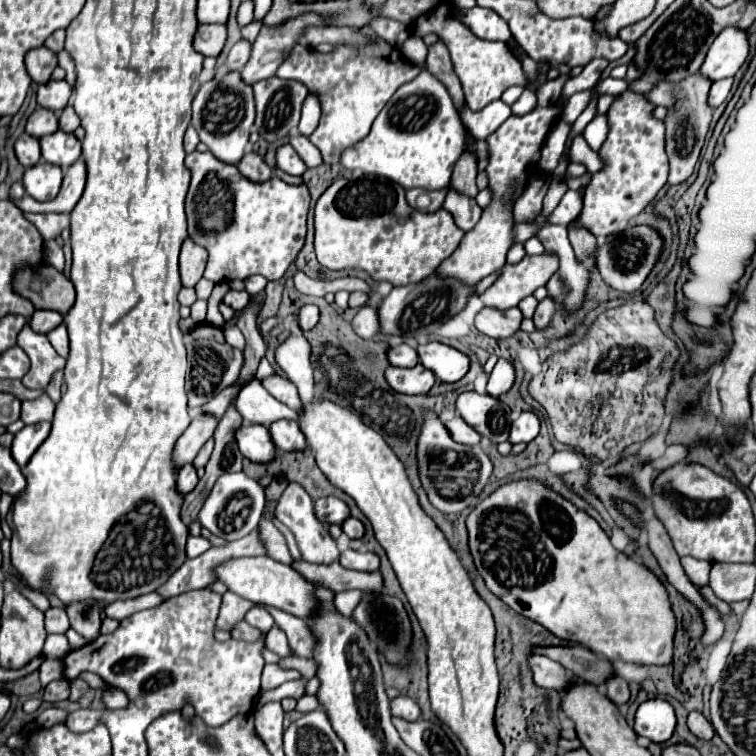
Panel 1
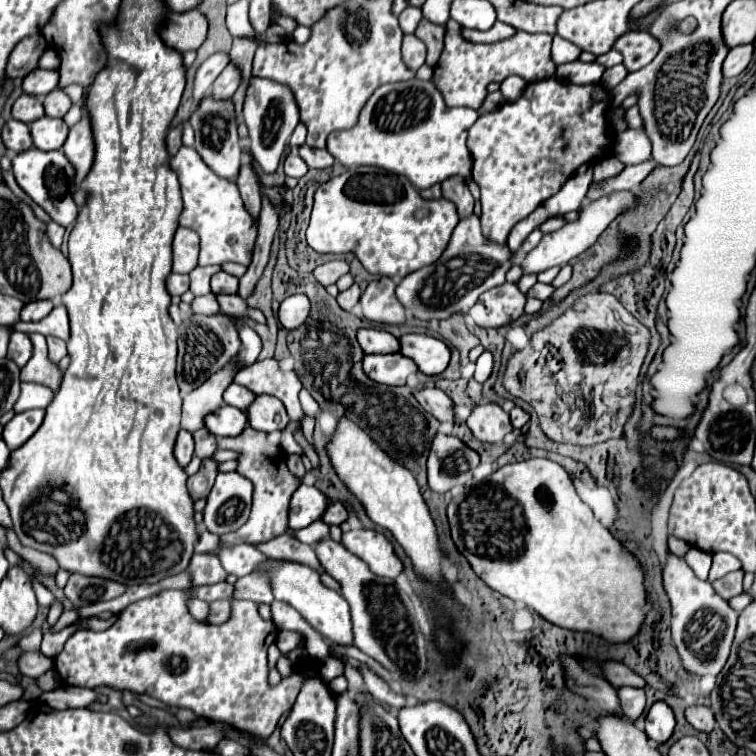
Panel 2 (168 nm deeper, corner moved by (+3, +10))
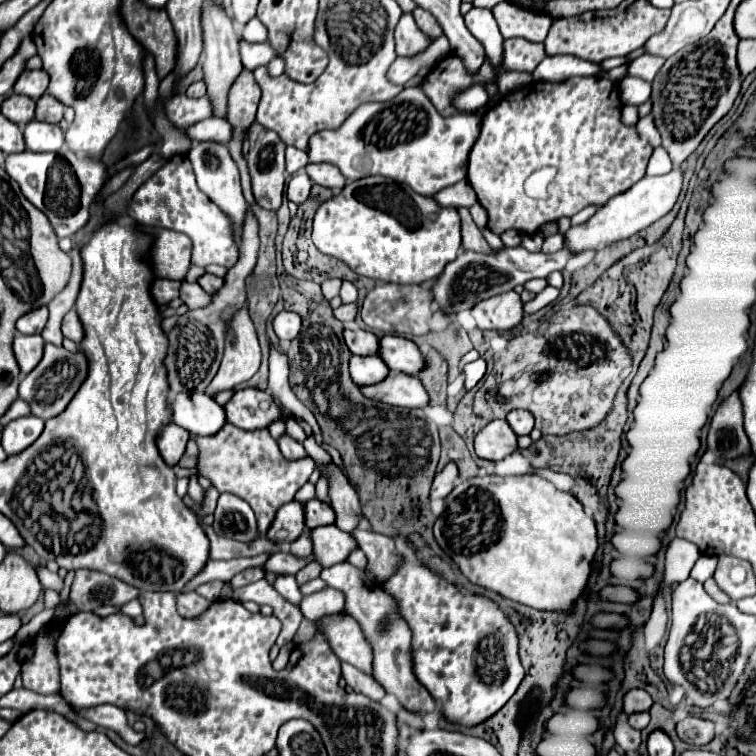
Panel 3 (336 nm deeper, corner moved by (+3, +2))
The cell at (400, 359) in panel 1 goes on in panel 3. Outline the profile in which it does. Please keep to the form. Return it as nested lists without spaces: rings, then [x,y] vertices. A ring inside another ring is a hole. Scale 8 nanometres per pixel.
[[[343,330],[347,348],[359,356],[373,356],[377,352],[377,336],[367,330]]]

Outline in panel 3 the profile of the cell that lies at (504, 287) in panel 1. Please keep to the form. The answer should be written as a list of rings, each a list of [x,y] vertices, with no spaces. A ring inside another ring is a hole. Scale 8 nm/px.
[[[673,168],[671,172],[661,174],[661,176],[645,176],[633,188],[629,188],[629,192],[621,196],[613,196],[613,200],[609,200],[605,208],[599,208],[589,222],[569,228],[569,232],[565,234],[569,248],[573,248],[575,252],[597,250],[597,248],[603,248],[607,244],[613,244],[617,240],[637,234],[639,230],[657,222],[661,216],[665,216],[675,206],[679,192],[681,192],[681,184],[683,184],[681,168]]]

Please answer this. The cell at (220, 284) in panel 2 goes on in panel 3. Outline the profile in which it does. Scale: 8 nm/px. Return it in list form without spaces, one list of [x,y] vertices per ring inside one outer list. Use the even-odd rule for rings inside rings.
[[[203,274],[199,280],[199,286],[205,290],[205,292],[209,292],[209,294],[213,294],[213,292],[217,292],[219,288],[221,288],[221,284],[223,284],[223,278],[219,278],[219,276],[213,276],[213,274]]]

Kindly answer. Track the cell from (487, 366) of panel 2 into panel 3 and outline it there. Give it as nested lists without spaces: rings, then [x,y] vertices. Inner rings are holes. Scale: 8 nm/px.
[[[479,358],[479,360],[471,362],[471,364],[465,364],[465,366],[463,366],[463,374],[465,374],[465,388],[467,388],[467,390],[471,390],[471,388],[473,388],[473,386],[483,378],[485,370],[487,370],[487,366],[485,366],[485,360],[483,360],[483,358]]]

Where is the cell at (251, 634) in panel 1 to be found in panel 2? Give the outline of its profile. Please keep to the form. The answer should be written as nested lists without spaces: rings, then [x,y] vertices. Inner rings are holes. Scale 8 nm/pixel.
[[[217,600],[211,602],[211,616],[209,624],[225,624],[231,618],[231,600]]]

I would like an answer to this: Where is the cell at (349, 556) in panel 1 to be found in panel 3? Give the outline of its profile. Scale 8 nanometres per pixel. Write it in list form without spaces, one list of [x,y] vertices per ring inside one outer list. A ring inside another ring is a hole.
[[[355,530],[353,536],[367,556],[367,578],[375,584],[385,582],[401,564],[401,554],[397,552],[393,538],[365,530]]]

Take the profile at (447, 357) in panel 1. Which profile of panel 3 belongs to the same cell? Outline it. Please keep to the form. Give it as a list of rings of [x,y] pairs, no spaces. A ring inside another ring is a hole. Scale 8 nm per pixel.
[[[383,336],[379,340],[377,356],[385,362],[389,372],[403,372],[403,374],[417,374],[423,366],[423,354],[419,348],[401,336]]]

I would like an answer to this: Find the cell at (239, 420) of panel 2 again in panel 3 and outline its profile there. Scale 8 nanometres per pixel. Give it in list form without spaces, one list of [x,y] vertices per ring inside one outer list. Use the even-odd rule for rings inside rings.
[[[205,392],[177,394],[171,402],[171,420],[191,434],[211,436],[225,424],[225,412]]]

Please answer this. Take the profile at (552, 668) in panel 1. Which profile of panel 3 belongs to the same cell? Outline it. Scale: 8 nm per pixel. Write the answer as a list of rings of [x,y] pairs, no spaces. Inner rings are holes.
[[[621,714],[621,716],[619,716],[613,734],[615,734],[617,744],[619,744],[625,752],[637,752],[637,750],[639,750],[639,746],[641,746],[641,732],[631,730],[631,728],[627,726],[627,714]]]

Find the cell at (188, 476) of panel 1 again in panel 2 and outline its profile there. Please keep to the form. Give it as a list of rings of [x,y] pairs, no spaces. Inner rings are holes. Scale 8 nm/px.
[[[181,430],[179,436],[177,436],[175,458],[177,458],[177,462],[179,462],[183,468],[185,468],[185,466],[191,462],[191,458],[193,458],[193,436],[191,436],[189,432],[185,432],[185,430]]]

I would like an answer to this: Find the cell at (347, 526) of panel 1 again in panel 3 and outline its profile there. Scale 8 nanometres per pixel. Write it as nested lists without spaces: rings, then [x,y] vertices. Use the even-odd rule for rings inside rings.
[[[315,498],[309,500],[309,502],[305,502],[303,510],[305,510],[305,526],[311,528],[311,530],[335,522],[333,508],[329,504],[325,504],[325,502],[315,500]]]

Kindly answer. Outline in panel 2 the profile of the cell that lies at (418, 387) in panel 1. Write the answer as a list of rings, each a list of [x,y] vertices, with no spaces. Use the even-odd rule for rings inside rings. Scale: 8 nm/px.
[[[367,354],[363,360],[365,374],[379,384],[403,386],[407,376],[415,374],[419,368],[403,354]]]

